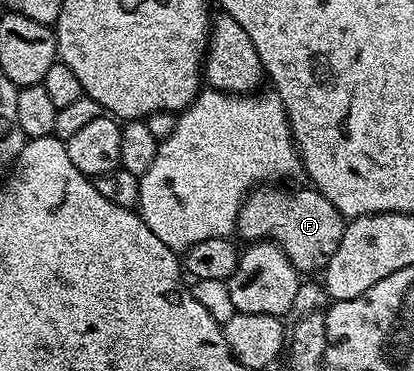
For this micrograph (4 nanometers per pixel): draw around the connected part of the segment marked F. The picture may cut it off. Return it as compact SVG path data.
M263 185L252 191L239 210L237 235L244 241L270 240L278 244L300 273L322 272L333 253L337 253L337 245L341 245L345 226L343 215L317 190L283 189L279 185Z

